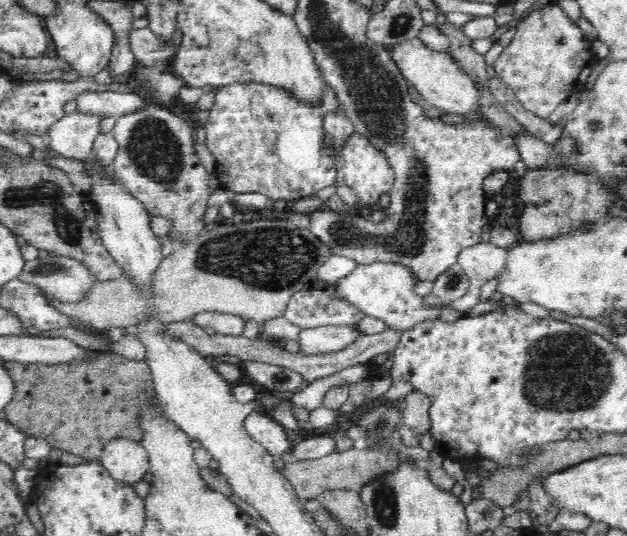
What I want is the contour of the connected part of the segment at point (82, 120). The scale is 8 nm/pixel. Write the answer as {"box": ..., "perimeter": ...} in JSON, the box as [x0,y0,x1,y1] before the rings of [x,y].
{"box":[48,110,103,161],"perimeter":[[[79,110],[64,114],[50,126],[51,144],[48,146],[69,160],[95,161],[92,149],[103,118],[100,114],[83,114]]]}

